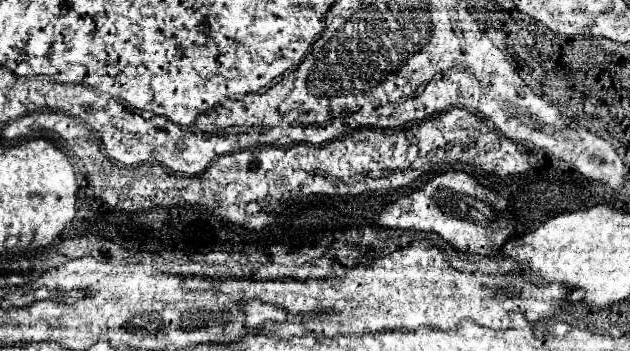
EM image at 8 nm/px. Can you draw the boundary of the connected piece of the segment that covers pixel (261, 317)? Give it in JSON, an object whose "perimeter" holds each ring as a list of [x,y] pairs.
{"perimeter":[[[250,302],[246,304],[246,308],[242,308],[246,312],[246,328],[260,328],[266,322],[282,322],[284,320],[284,310],[262,304],[262,302]]]}

